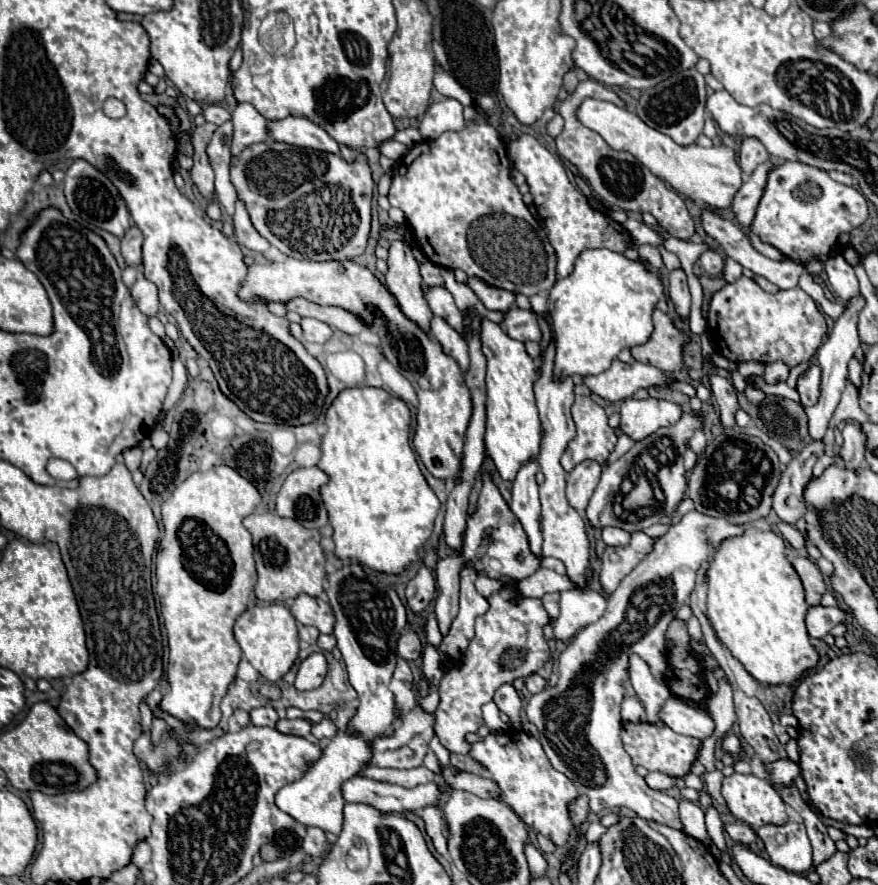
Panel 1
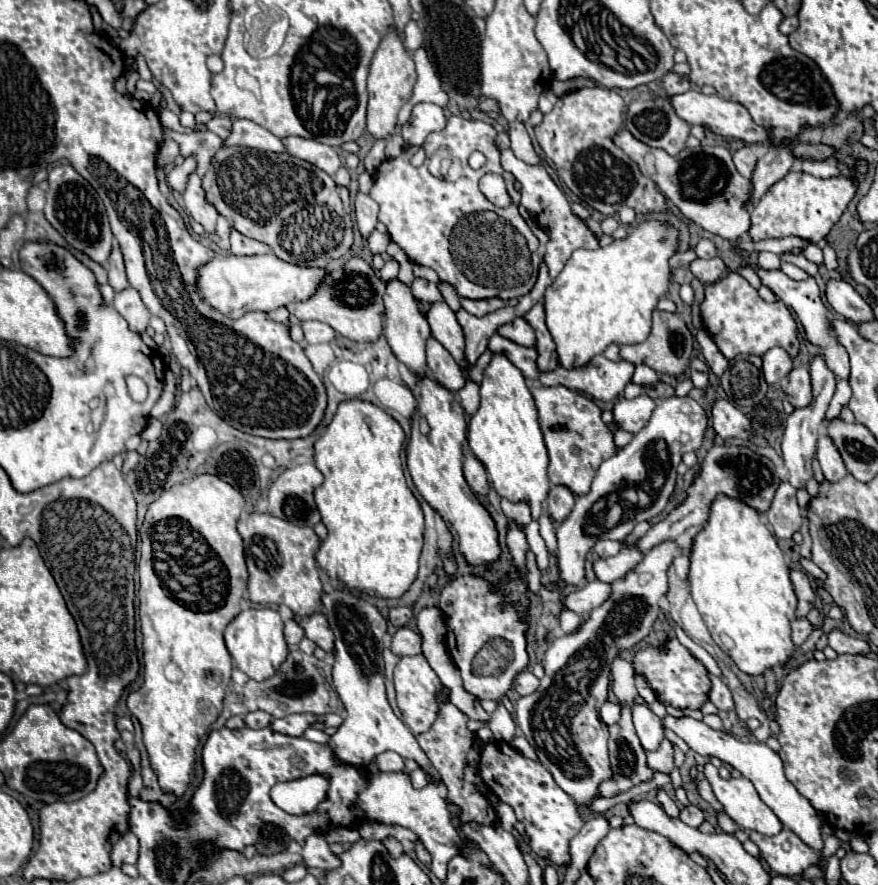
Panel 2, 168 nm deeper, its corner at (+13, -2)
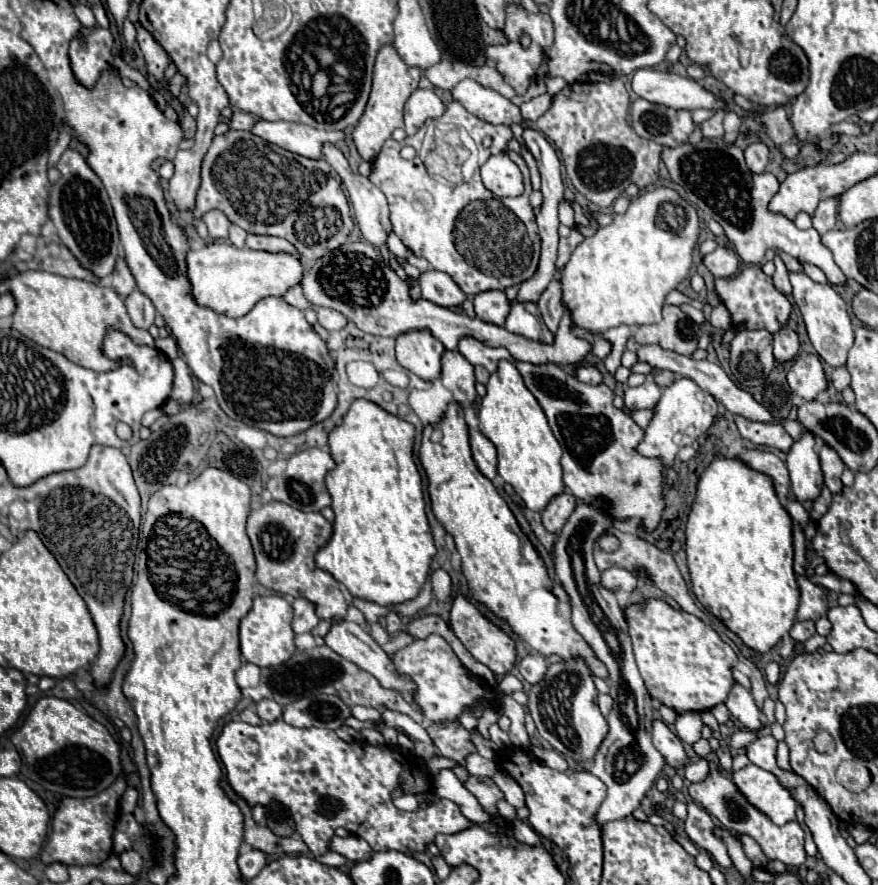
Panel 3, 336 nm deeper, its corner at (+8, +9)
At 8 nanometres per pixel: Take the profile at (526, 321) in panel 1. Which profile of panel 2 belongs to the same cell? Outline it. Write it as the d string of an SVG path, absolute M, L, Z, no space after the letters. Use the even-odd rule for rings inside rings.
M516 317L512 323L506 323L498 329L498 333L518 345L524 347L534 347L536 345L536 337L534 337L534 329L530 329L528 321L524 317Z

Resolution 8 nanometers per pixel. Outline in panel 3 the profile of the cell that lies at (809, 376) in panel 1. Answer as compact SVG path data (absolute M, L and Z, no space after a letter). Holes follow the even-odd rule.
M801 354L787 372L787 382L803 400L815 400L815 396L827 388L823 366L815 354Z

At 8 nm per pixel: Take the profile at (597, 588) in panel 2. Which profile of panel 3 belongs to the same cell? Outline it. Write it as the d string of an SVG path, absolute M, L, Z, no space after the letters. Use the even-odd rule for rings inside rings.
M609 568L601 572L601 586L611 592L617 592L617 590L633 592L637 586L637 576L625 568Z

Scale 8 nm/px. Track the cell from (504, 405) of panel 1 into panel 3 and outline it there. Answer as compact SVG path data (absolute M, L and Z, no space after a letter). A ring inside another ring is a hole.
M501 360L497 372L491 374L487 382L487 396L481 400L477 418L481 434L497 448L499 476L513 486L529 510L543 512L547 502L565 490L559 464L561 446L555 440L539 402L527 390L523 376L513 362Z

